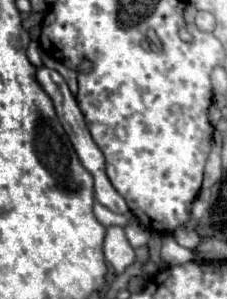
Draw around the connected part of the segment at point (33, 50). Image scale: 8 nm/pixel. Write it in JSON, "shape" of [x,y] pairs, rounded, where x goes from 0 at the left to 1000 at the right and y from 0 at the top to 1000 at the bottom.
{"shape":[[[137,134],[115,167],[119,191],[128,204],[159,224],[181,224],[189,217],[181,187],[185,187],[185,161],[167,137]]]}

